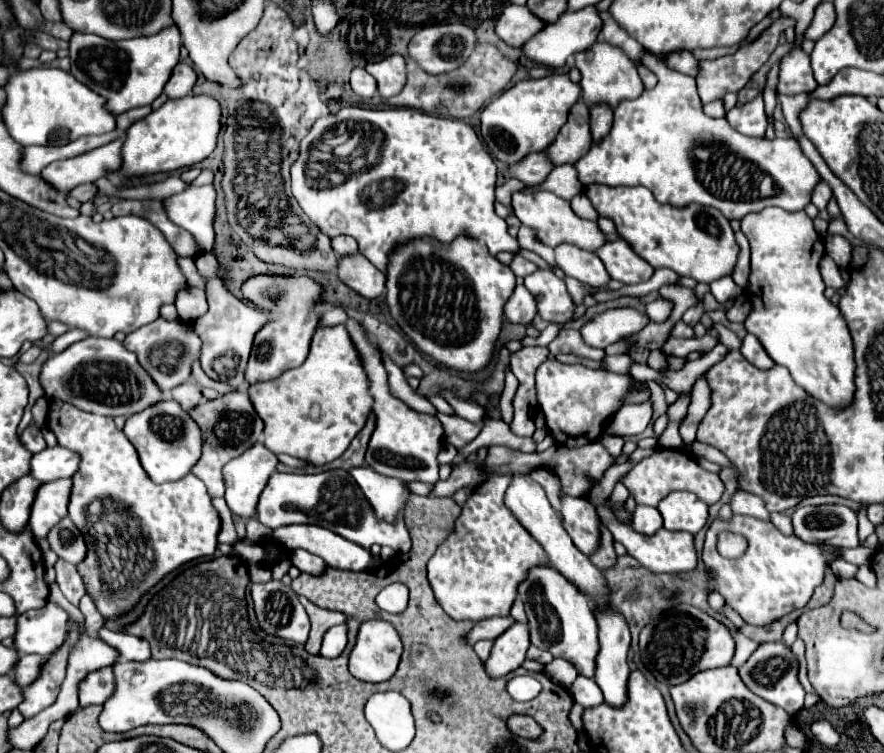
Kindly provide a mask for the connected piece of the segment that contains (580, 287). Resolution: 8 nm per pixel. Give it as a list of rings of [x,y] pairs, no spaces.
[[[566,276],[564,281],[575,305],[582,304],[585,295],[590,293],[592,288],[572,277]]]

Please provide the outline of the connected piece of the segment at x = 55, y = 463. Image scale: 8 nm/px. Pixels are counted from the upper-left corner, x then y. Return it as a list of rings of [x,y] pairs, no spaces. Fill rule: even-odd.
[[[59,445],[45,447],[41,453],[31,457],[29,475],[41,483],[49,483],[55,479],[73,477],[73,473],[77,471],[77,465],[79,465],[77,453],[73,453],[69,449],[61,449]]]

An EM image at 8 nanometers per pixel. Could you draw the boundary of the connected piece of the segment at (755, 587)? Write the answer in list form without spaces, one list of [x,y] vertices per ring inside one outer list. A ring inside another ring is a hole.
[[[733,515],[731,521],[715,519],[707,531],[703,547],[703,563],[705,567],[711,569],[717,583],[717,591],[723,595],[725,603],[743,617],[745,623],[755,627],[771,625],[783,615],[805,607],[813,595],[813,589],[821,585],[829,559],[831,553],[823,555],[817,545],[803,543],[797,537],[785,537],[769,521],[765,523],[753,517],[737,517],[737,515]],[[723,531],[737,533],[747,539],[749,547],[741,557],[727,559],[719,555],[717,537]]]

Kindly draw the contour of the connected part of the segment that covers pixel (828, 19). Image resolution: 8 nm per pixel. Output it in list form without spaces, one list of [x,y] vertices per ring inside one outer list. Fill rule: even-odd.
[[[821,1],[815,9],[815,17],[813,17],[811,27],[805,31],[805,39],[817,41],[829,27],[833,27],[833,21],[835,21],[833,5],[829,1]]]

